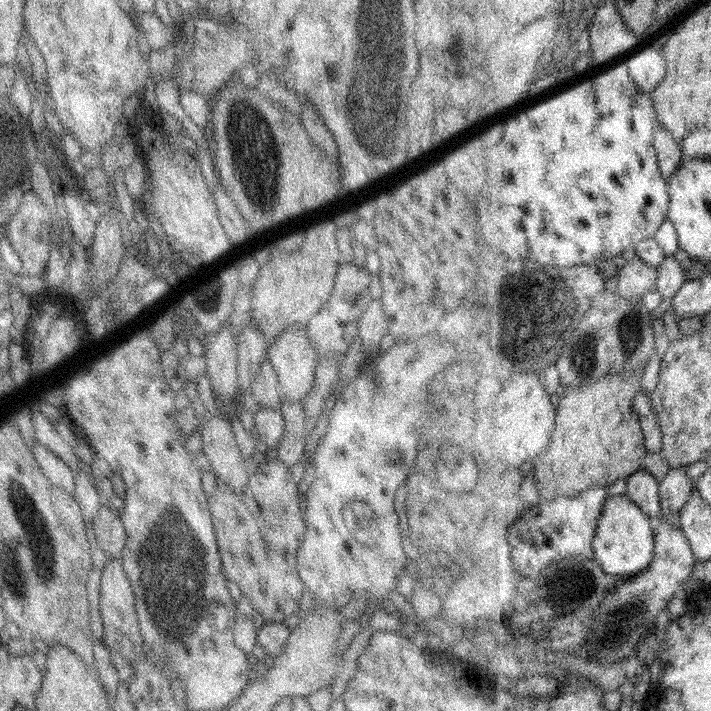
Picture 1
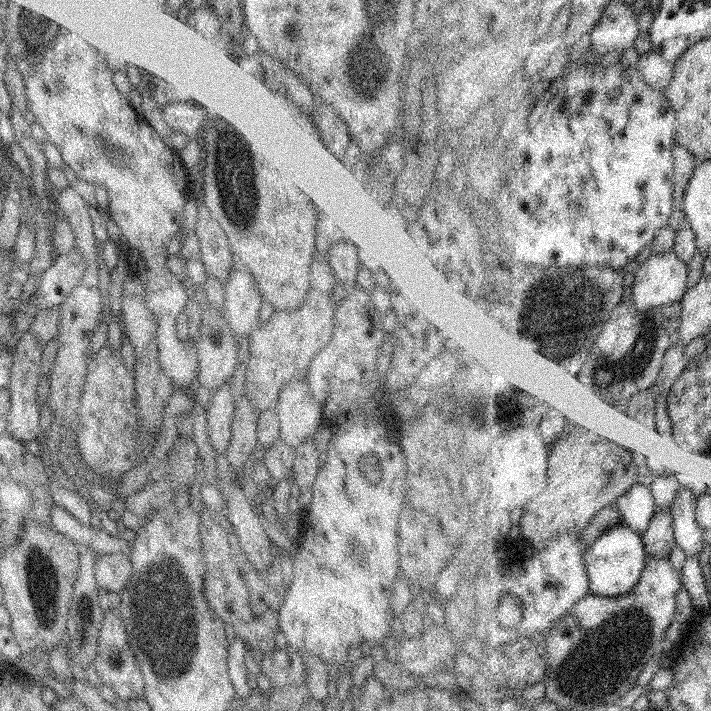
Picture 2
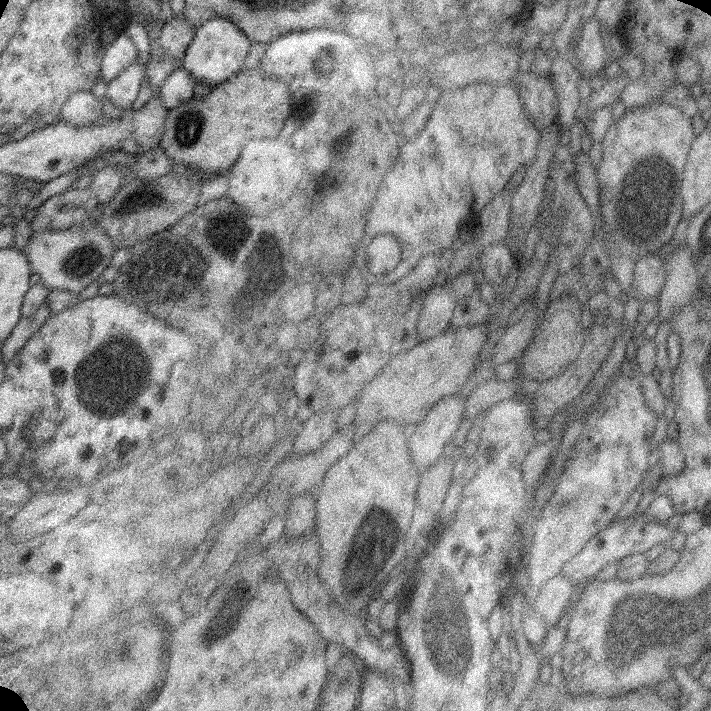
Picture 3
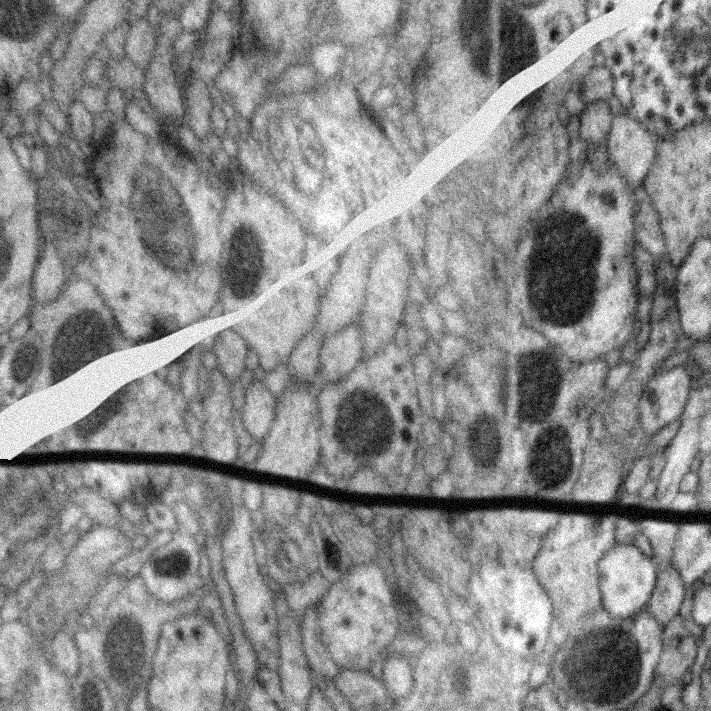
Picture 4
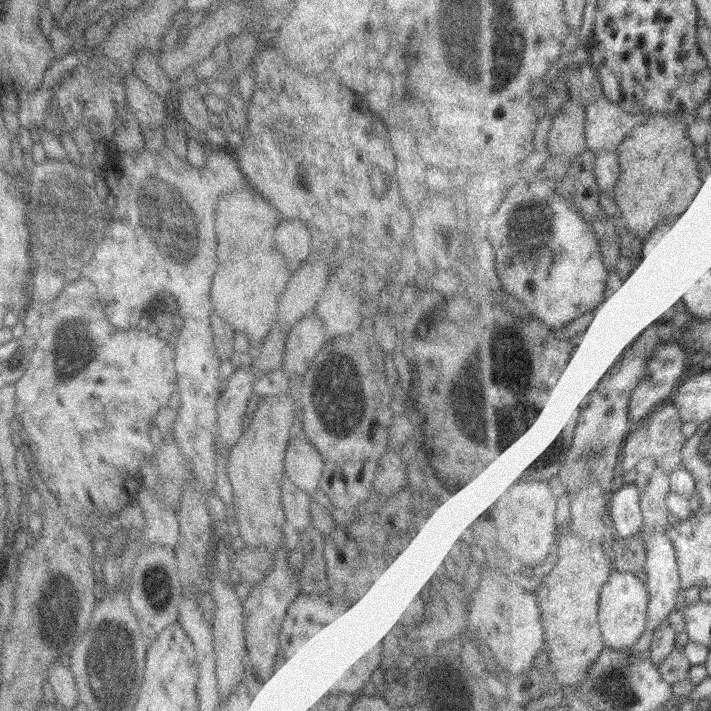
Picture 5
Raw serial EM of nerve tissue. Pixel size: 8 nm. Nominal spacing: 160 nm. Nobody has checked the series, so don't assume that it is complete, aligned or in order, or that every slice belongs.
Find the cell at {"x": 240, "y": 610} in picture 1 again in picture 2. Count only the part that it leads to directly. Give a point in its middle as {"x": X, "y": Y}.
{"x": 236, "y": 671}

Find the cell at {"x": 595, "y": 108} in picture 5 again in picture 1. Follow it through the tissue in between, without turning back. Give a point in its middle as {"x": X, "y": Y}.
{"x": 647, "y": 63}

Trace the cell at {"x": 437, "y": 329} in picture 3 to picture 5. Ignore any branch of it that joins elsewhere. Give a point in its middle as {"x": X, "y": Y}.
{"x": 302, "y": 464}

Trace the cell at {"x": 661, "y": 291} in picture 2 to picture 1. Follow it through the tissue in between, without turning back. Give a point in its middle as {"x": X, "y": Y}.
{"x": 636, "y": 279}

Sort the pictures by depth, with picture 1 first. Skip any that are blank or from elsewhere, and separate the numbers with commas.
1, 2, 3, 4, 5

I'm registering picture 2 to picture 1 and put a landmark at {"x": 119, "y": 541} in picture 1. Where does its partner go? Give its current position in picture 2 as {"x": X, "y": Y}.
{"x": 117, "y": 566}

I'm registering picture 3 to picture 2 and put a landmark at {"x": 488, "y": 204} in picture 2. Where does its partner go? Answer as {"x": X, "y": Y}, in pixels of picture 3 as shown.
{"x": 188, "y": 418}

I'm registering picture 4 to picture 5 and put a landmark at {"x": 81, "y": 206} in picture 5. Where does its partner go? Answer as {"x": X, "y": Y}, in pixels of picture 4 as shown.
{"x": 80, "y": 215}

